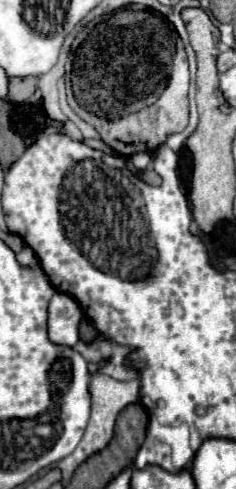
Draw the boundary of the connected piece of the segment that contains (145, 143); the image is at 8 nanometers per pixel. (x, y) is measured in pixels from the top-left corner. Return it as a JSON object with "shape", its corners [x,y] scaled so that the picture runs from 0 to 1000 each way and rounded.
{"shape":[[[750,96],[750,108],[733,117],[733,149],[725,149],[725,162],[716,162],[716,174],[699,178],[699,186],[682,190],[682,198],[581,227],[581,231],[555,231],[547,239],[513,239],[513,247],[445,247],[428,239],[394,239],[394,231],[377,231],[369,223],[335,227],[326,235],[369,247],[377,256],[394,256],[411,264],[411,272],[428,276],[428,284],[470,301],[487,305],[504,317],[564,317],[564,313],[589,313],[589,309],[614,309],[614,313],[640,313],[657,309],[674,297],[691,297],[716,276],[733,272],[758,272],[792,260],[801,249],[801,135],[792,117],[784,117],[784,104]]]}

